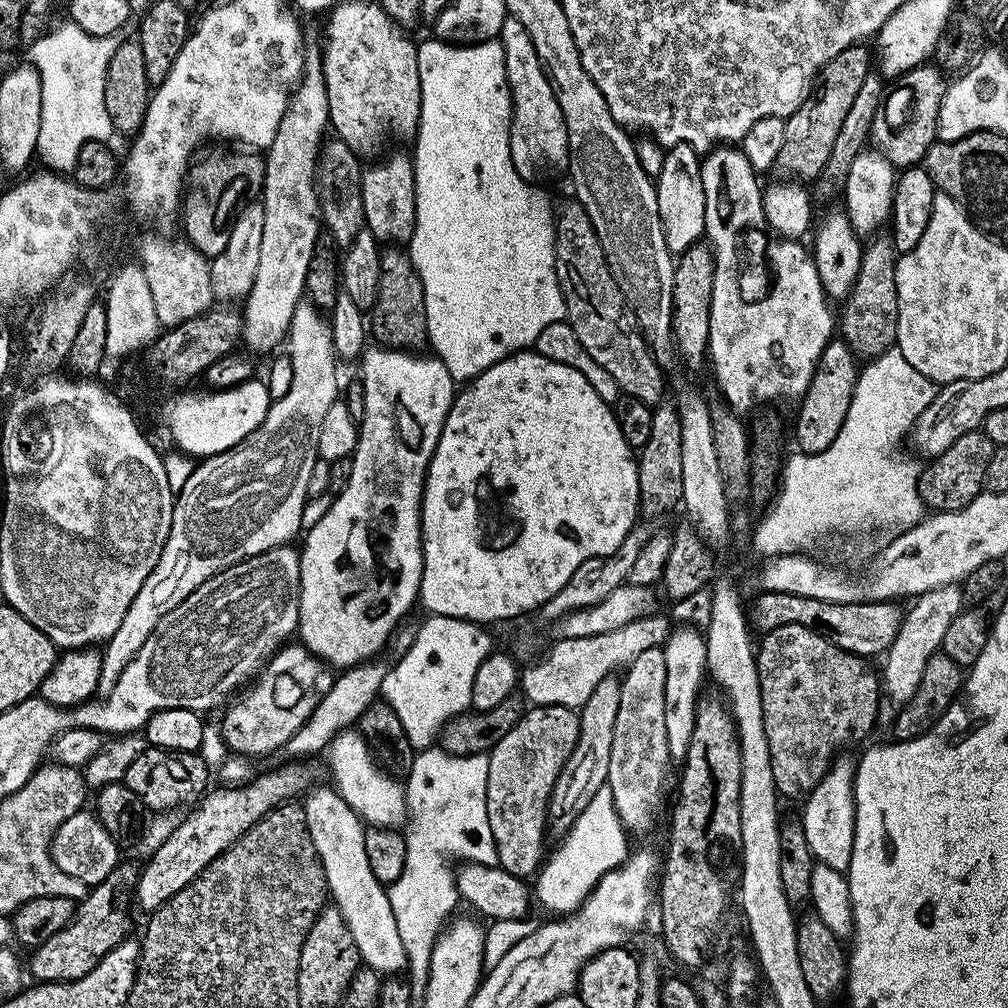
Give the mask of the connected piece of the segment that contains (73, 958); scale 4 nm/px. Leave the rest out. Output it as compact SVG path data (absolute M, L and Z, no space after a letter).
M90 894L77 903L75 916L57 934L37 945L28 961L29 975L39 983L76 981L94 970L94 966L116 945L129 937L127 916L116 902L95 900Z

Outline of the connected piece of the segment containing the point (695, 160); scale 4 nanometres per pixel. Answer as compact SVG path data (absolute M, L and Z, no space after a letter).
M687 146L665 151L662 170L654 177L658 214L666 236L666 246L673 254L682 254L704 236L706 194L700 177L701 157Z

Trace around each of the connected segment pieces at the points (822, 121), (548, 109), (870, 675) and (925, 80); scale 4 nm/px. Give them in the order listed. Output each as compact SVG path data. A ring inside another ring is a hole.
M857 42L842 50L842 54L830 58L830 62L822 66L820 75L813 83L812 92L802 102L802 106L798 106L798 110L794 110L794 114L784 120L784 141L782 150L776 155L775 163L780 164L782 171L792 175L789 177L800 182L819 181L827 159L830 158L834 140L842 129L842 122L845 121L862 82L873 71L873 53L869 49L868 53L864 47L863 43Z
M509 15L499 34L504 50L508 92L511 94L512 116L508 131L508 152L518 174L528 183L540 184L557 172L565 173L569 162L569 138L564 112L535 46L522 22Z
M800 624L780 625L777 629L763 633L758 651L755 653L757 676L760 679L761 704L764 711L766 742L772 768L786 768L786 760L796 760L804 768L804 780L796 782L798 798L820 785L833 767L836 755L843 748L864 740L876 724L876 715L882 703L881 677L877 669L872 669L867 659L847 652L833 644L827 635L814 627Z
M934 64L912 68L893 84L885 93L882 111L872 122L870 138L873 147L891 161L893 167L913 167L923 161L929 146L937 139L937 118L948 84L942 70Z

